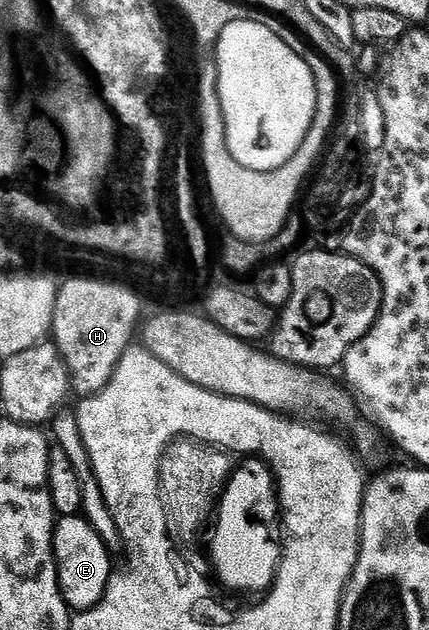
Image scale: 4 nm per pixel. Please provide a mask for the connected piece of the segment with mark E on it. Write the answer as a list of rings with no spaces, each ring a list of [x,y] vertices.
[[[58,517],[54,526],[54,558],[58,564],[58,586],[71,610],[90,609],[104,595],[110,582],[112,564],[111,550],[100,539],[100,535],[90,526],[85,517]]]

